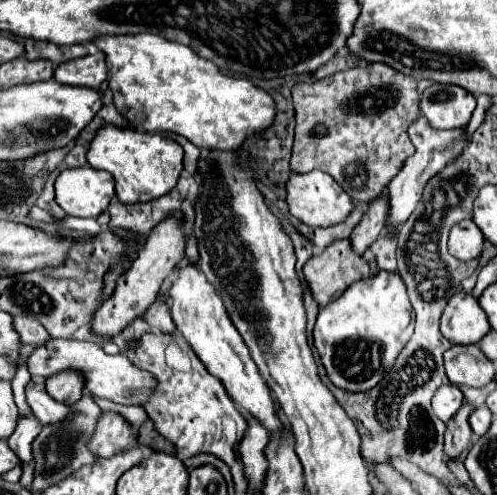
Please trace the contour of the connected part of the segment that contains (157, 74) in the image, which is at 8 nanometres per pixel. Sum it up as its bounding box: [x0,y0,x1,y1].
[93,35,275,151]

